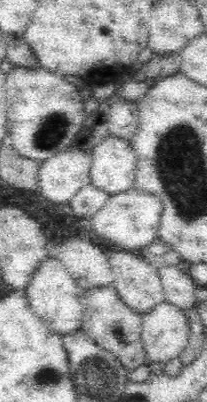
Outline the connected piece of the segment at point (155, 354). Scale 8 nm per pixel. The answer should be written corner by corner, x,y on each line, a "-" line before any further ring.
164,302
142,316
139,335
146,364
166,365
180,358
189,330
184,314
172,304

